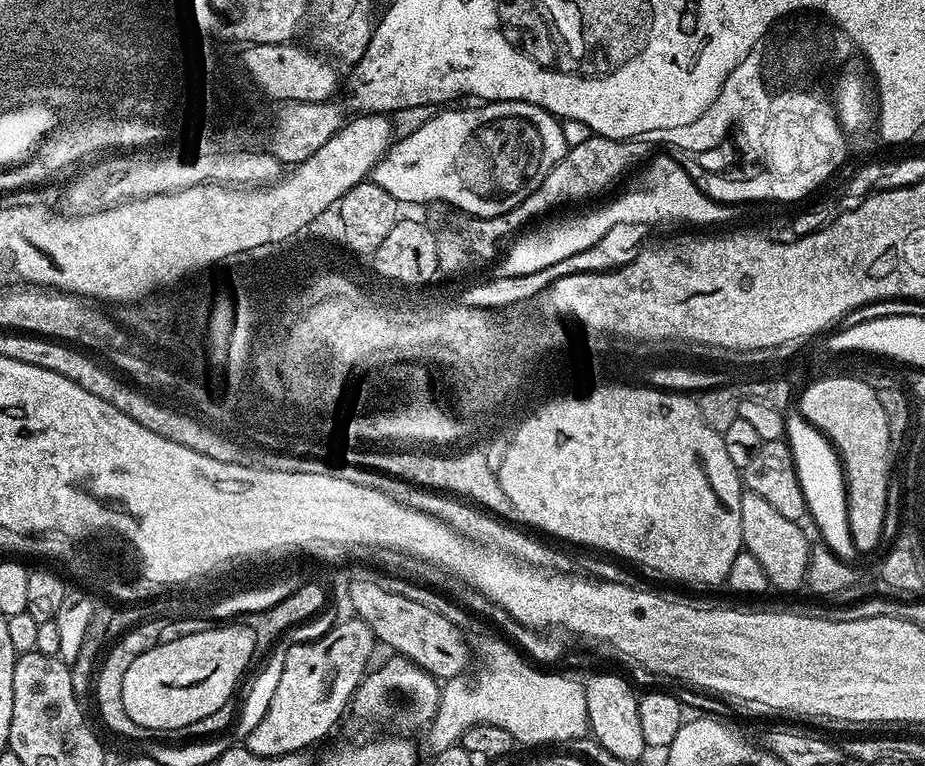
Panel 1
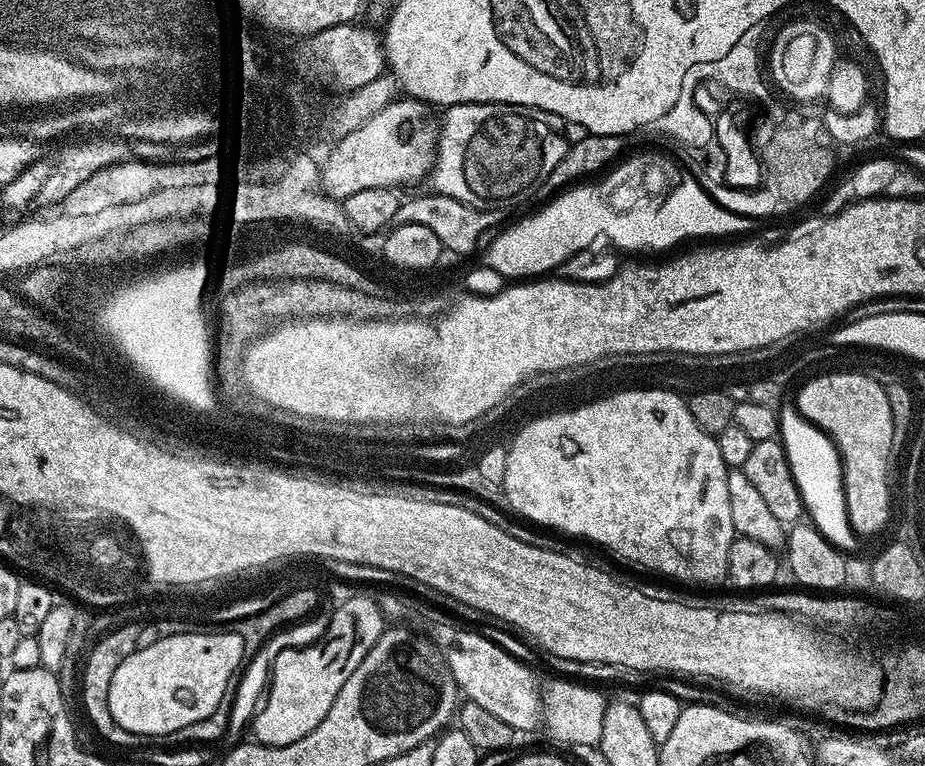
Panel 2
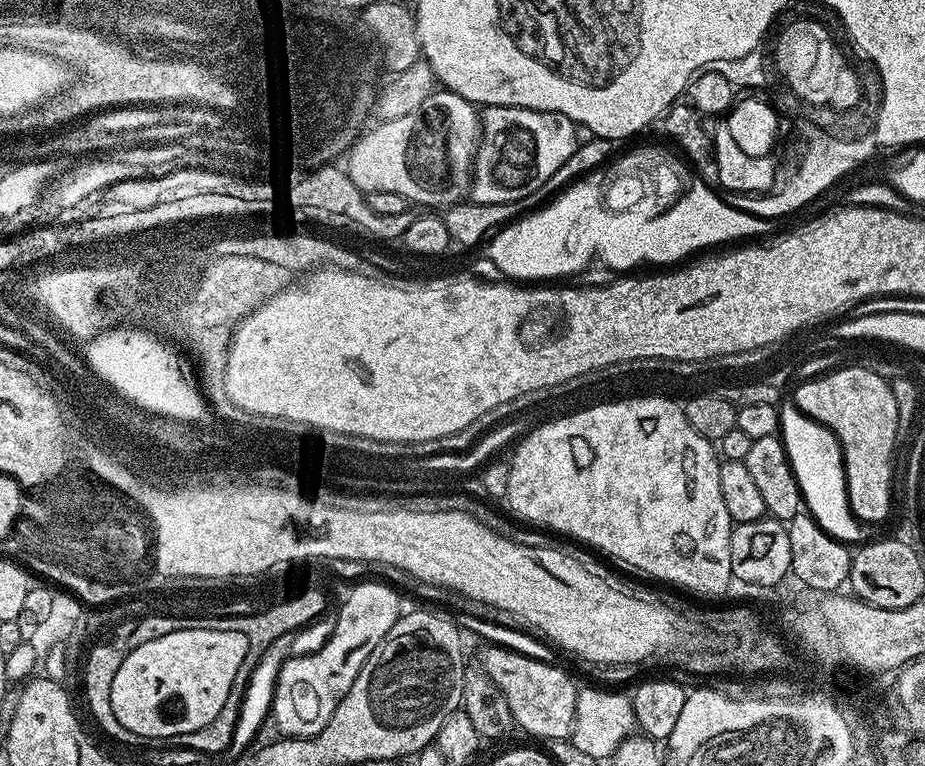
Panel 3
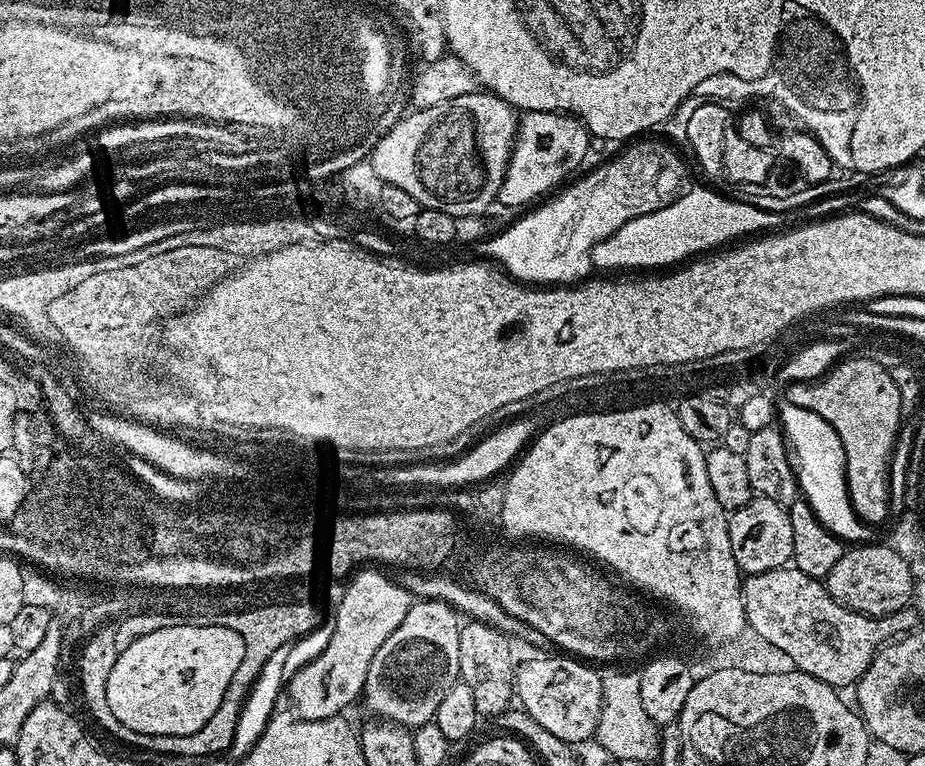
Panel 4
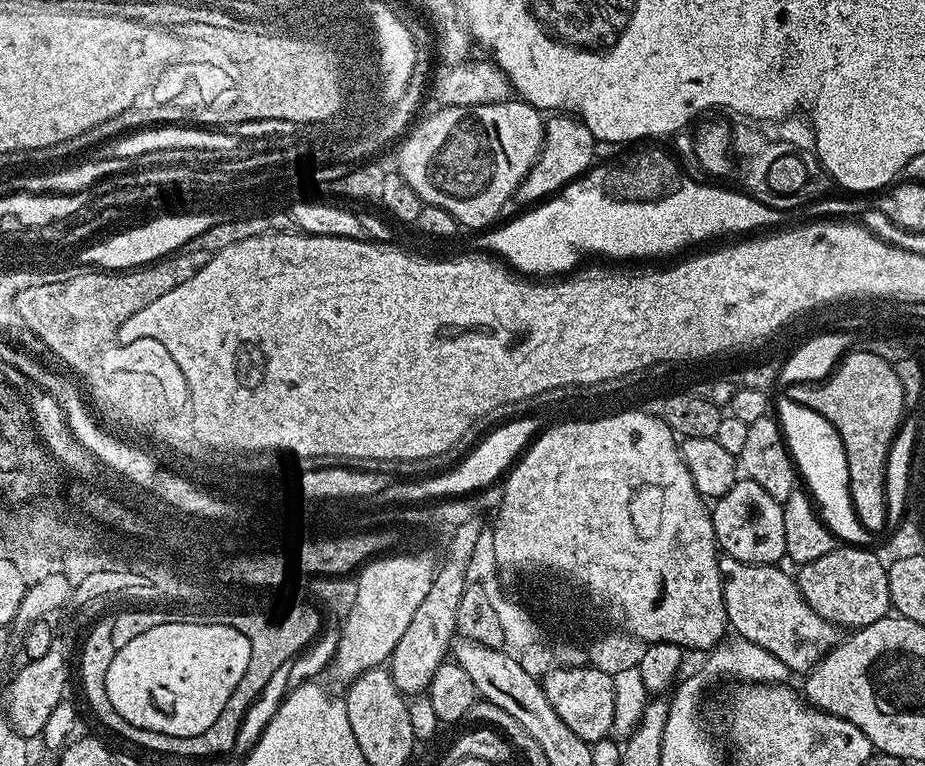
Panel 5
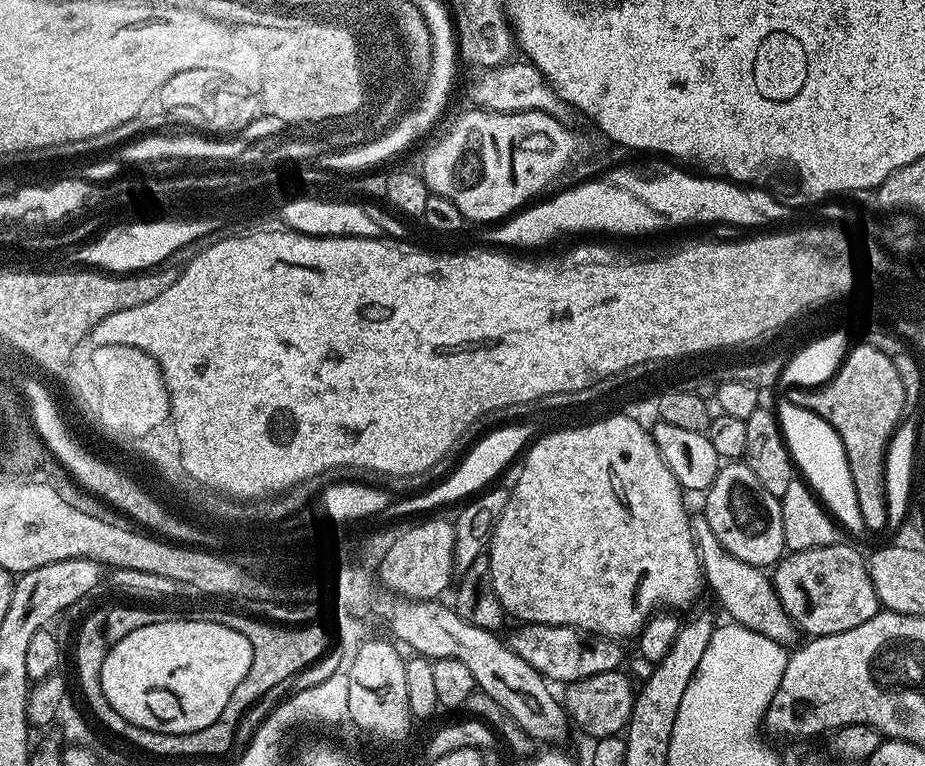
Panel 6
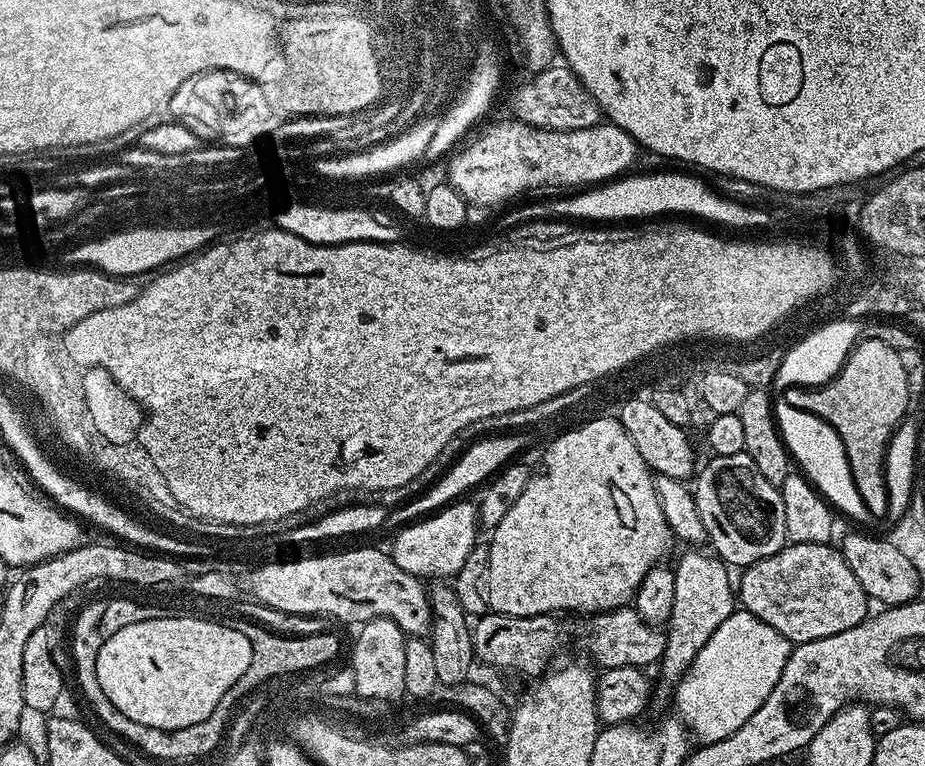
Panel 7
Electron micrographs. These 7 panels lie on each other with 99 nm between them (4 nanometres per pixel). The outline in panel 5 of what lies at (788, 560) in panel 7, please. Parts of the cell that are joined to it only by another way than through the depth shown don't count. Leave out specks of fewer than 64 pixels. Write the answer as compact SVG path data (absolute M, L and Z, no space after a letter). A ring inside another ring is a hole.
M837 546L823 558L799 565L800 573L795 573L794 579L814 614L837 626L845 624L848 630L865 628L870 622L889 615L892 599L888 570L885 561L868 551L872 550L864 546Z

